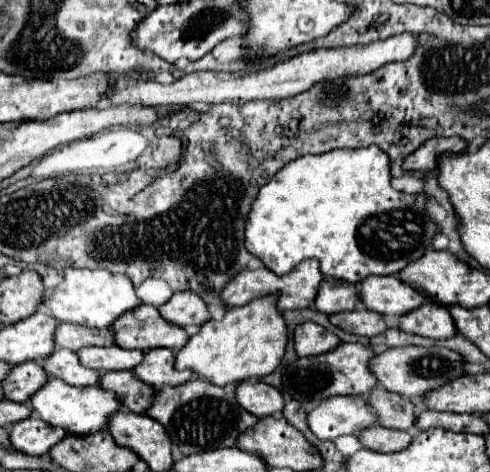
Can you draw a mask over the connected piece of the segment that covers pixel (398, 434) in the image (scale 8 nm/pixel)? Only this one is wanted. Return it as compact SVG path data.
M383 425L367 427L359 435L361 443L367 449L381 451L381 453L393 453L393 451L403 451L411 443L411 435L407 431L397 431L397 429L387 429Z

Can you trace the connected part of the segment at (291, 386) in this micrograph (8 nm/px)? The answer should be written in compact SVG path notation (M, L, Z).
M341 343L337 349L315 355L315 357L299 357L295 363L283 367L283 393L295 397L303 403L313 403L319 399L327 399L333 395L367 395L375 385L375 373L371 371L371 359L375 353L371 347L361 343Z

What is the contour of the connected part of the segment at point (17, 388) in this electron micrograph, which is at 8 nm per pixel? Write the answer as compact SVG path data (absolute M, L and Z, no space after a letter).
M35 361L15 365L9 377L3 381L5 397L9 401L27 403L29 397L33 397L33 393L37 393L37 389L41 389L47 383L47 379L47 371Z

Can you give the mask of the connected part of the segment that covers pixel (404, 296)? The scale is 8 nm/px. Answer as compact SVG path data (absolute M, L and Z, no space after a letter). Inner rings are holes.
M395 275L367 277L361 285L359 295L361 303L367 309L381 315L405 315L415 311L425 301L419 291L411 289L411 285L403 283Z

